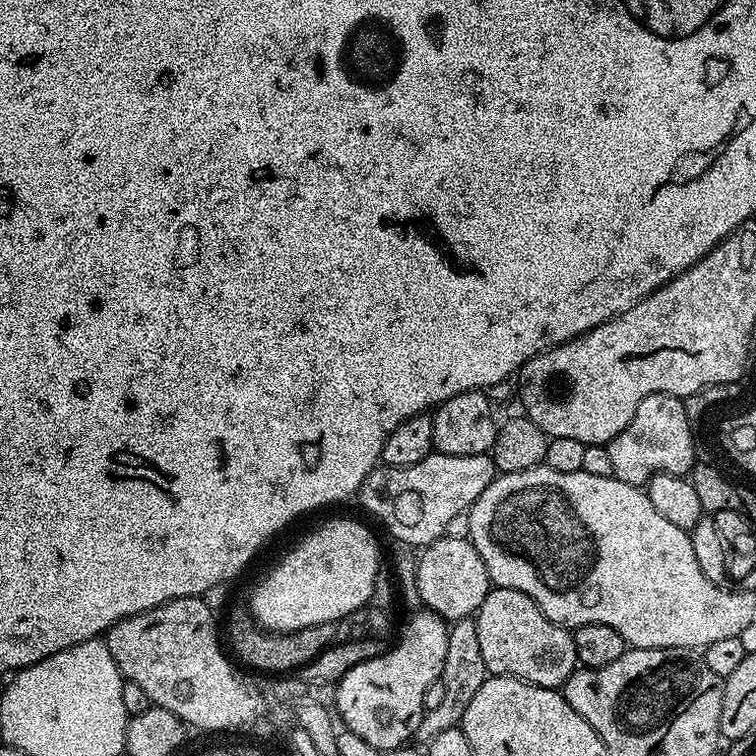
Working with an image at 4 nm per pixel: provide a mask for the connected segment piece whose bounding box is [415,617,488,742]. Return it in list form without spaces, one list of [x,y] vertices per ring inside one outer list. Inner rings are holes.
[[[475,619],[455,621],[450,627],[446,646],[446,659],[443,662],[443,670],[440,679],[446,689],[440,706],[434,710],[425,712],[423,721],[419,723],[415,737],[423,742],[430,742],[442,730],[457,727],[464,717],[466,707],[470,706],[471,699],[474,698],[475,691],[482,686],[488,677],[485,663],[482,659],[482,650],[479,647],[478,632]]]

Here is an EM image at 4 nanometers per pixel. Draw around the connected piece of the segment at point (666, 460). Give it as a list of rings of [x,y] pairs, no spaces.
[[[654,394],[650,398],[642,398],[630,426],[606,445],[610,462],[614,465],[612,475],[627,484],[644,486],[659,472],[675,476],[691,473],[698,460],[692,428],[693,421],[688,419],[681,397]]]

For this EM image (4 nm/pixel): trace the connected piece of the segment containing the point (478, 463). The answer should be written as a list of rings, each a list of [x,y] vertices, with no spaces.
[[[434,450],[422,458],[422,462],[414,462],[414,466],[373,468],[362,482],[358,501],[388,527],[394,539],[404,544],[427,546],[446,535],[452,520],[459,516],[461,519],[497,475],[491,455],[451,456]]]

